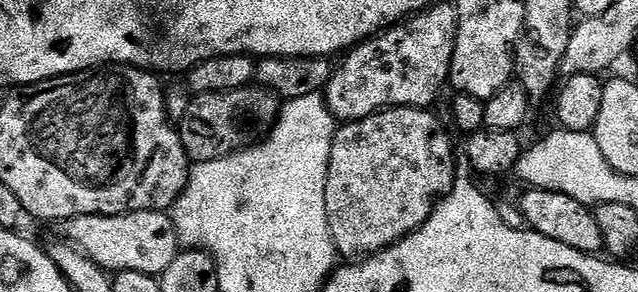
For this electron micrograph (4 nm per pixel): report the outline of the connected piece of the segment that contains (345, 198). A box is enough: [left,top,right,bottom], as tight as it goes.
[326,108,456,262]

